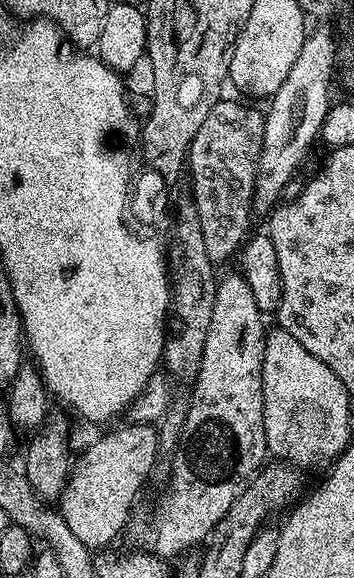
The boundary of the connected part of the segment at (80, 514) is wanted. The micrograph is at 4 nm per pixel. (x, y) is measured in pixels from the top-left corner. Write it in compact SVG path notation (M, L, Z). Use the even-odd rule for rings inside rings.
M125 423L122 429L114 433L105 433L81 458L76 458L72 466L69 481L65 485L59 498L59 511L73 532L79 539L79 543L86 545L91 551L101 551L109 545L125 529L129 516L133 513L133 504L145 485L145 480L153 473L157 465L157 453L159 454L159 433L152 424L134 425Z

